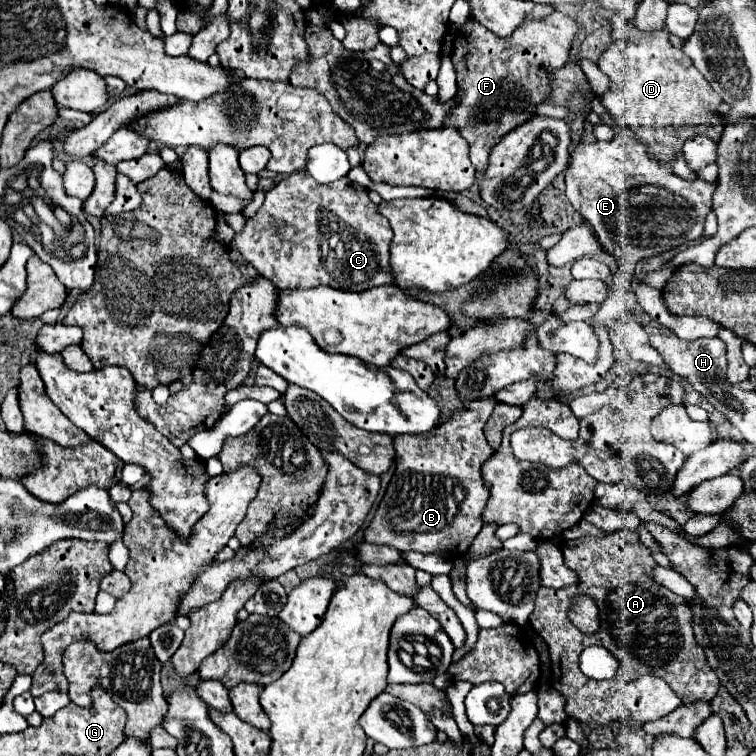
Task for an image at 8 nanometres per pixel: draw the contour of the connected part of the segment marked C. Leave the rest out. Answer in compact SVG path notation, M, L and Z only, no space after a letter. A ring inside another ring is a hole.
M300 170L286 176L272 190L266 192L264 204L246 222L244 230L234 236L232 246L236 246L242 252L242 256L262 276L272 280L280 290L330 286L336 290L362 292L374 286L392 284L390 250L388 250L390 240L392 240L390 222L378 212L378 206L368 198L366 188L352 184L348 176L324 186L312 180L312 176L306 170Z

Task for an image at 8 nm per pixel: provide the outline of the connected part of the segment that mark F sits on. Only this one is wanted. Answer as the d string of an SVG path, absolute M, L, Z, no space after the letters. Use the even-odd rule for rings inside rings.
M554 12L546 20L524 22L508 38L498 38L496 34L492 34L488 28L484 28L472 18L464 24L462 32L456 34L452 62L458 76L458 106L454 108L454 112L450 112L450 124L454 124L460 130L460 134L468 140L470 160L478 172L486 172L486 166L490 164L490 150L502 140L502 136L536 114L534 104L544 102L550 90L546 82L546 74L542 72L542 66L560 68L562 62L568 60L574 36L578 32L580 32L580 26L576 24L576 20L572 20L562 12Z

